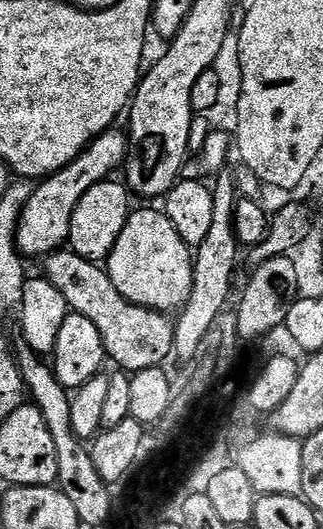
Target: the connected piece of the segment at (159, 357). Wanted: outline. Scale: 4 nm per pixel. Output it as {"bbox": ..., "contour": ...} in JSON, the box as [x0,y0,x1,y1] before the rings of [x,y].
{"bbox":[42,249,174,373],"contour":[[[61,249],[59,251],[52,252],[51,255],[47,256],[43,260],[44,263],[44,271],[42,271],[43,278],[49,279],[54,285],[54,289],[58,289],[58,293],[62,293],[62,297],[66,297],[66,301],[68,302],[68,310],[69,312],[75,313],[77,315],[81,315],[82,317],[88,318],[90,321],[94,321],[94,326],[98,328],[98,333],[102,337],[102,345],[104,346],[104,354],[107,356],[109,360],[112,359],[117,363],[119,370],[124,373],[135,373],[137,371],[141,371],[142,369],[150,369],[151,367],[159,367],[165,361],[164,358],[169,358],[172,355],[172,342],[174,341],[174,323],[171,318],[163,311],[152,311],[148,307],[139,307],[137,303],[129,303],[126,297],[122,297],[122,293],[118,293],[118,289],[115,285],[110,281],[110,277],[108,276],[107,270],[100,263],[91,263],[88,259],[83,259],[82,256],[77,255],[75,251],[71,249]]]}

